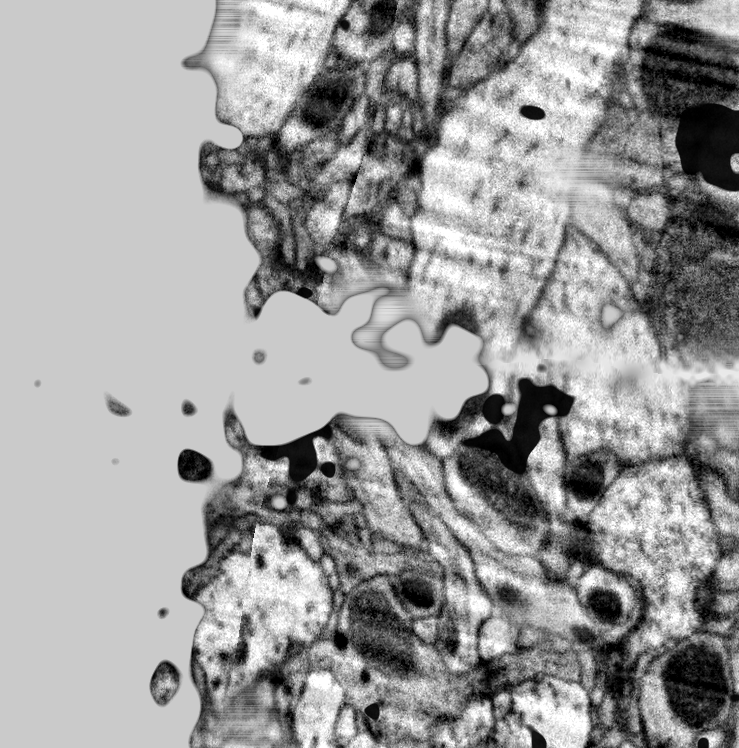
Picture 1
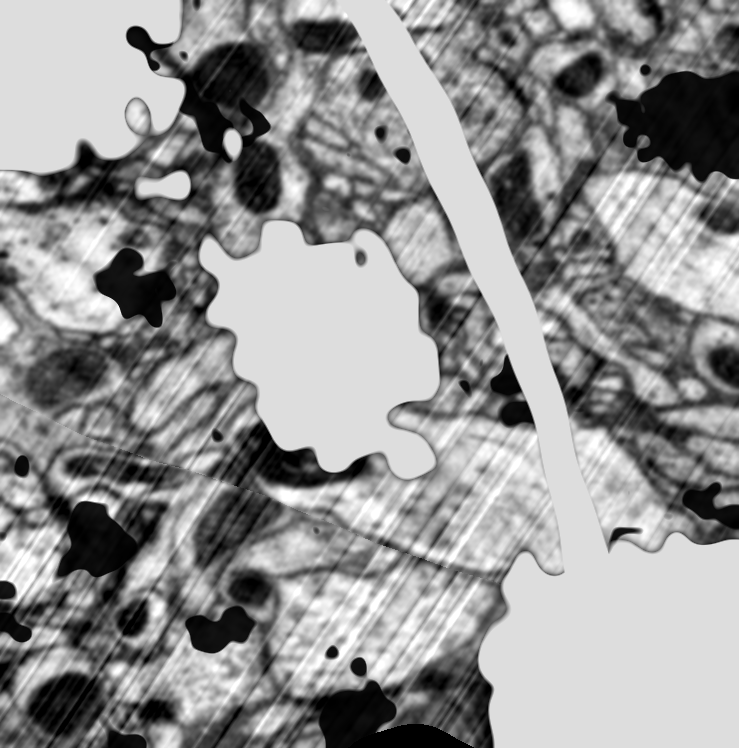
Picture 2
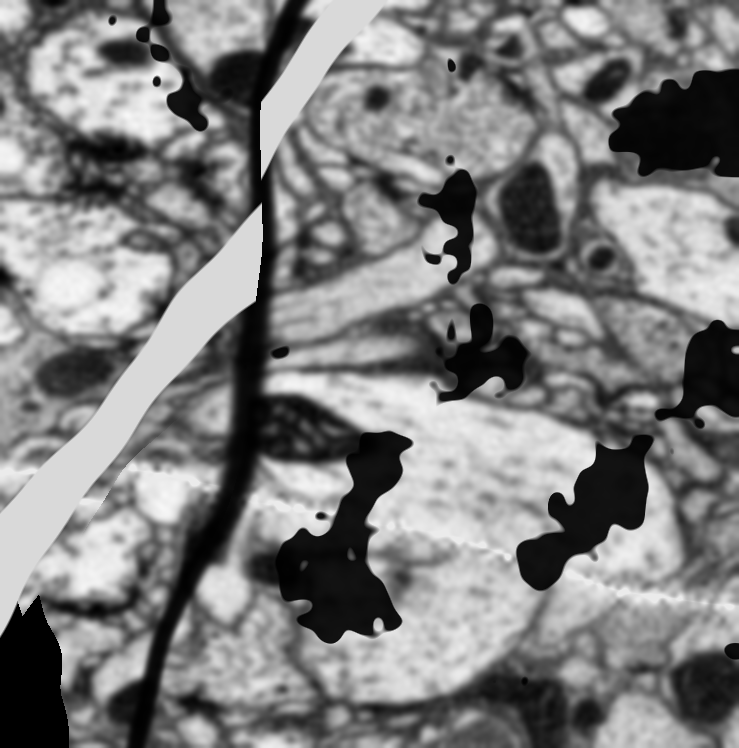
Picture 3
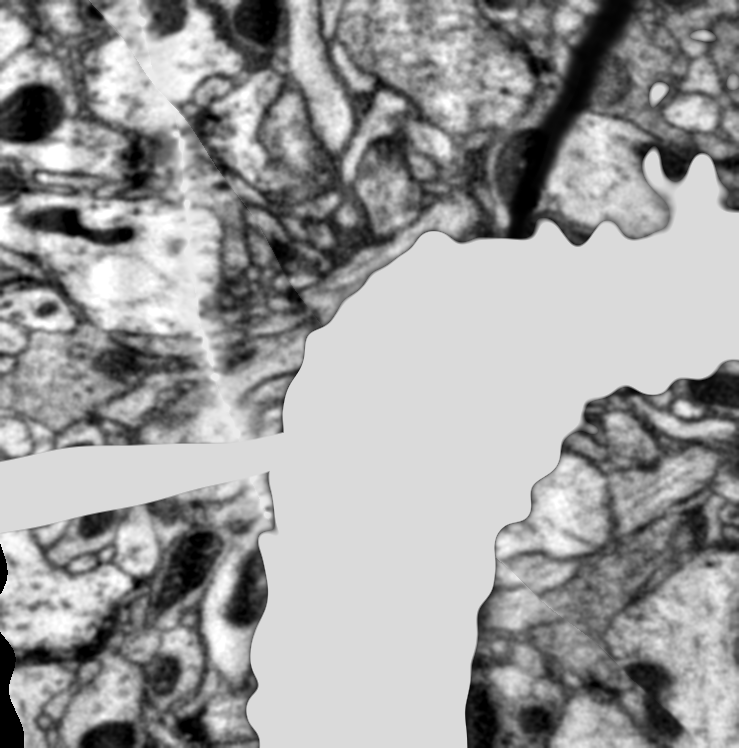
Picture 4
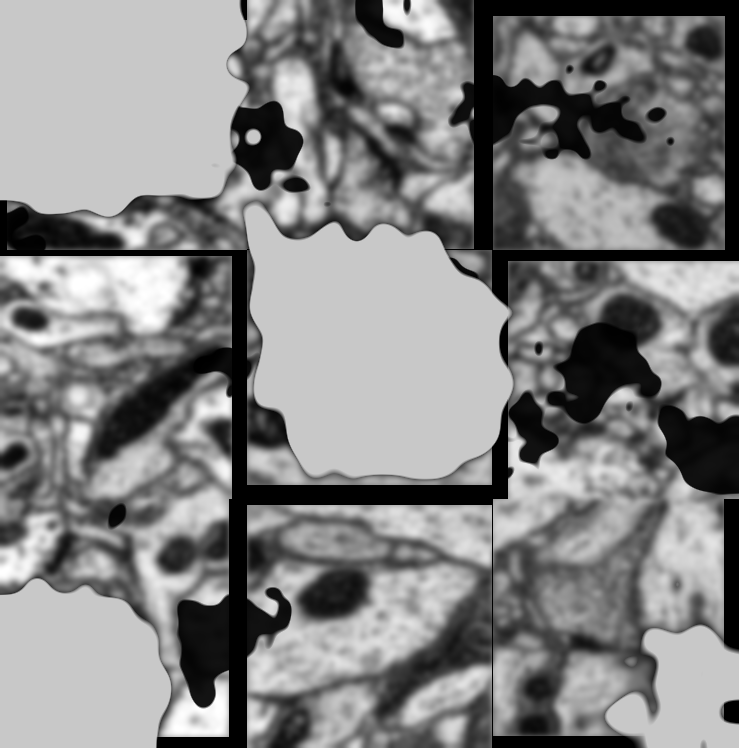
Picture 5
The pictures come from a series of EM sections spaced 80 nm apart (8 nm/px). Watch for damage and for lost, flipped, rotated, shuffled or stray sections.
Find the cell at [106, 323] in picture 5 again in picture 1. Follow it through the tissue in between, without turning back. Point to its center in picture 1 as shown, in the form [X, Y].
[316, 715]

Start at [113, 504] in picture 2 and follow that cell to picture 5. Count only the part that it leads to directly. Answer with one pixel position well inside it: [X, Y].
[81, 434]

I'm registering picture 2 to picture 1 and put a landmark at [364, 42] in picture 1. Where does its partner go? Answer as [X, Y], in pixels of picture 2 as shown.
[714, 356]

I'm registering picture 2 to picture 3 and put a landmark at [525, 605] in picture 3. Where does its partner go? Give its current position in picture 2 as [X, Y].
[474, 608]

